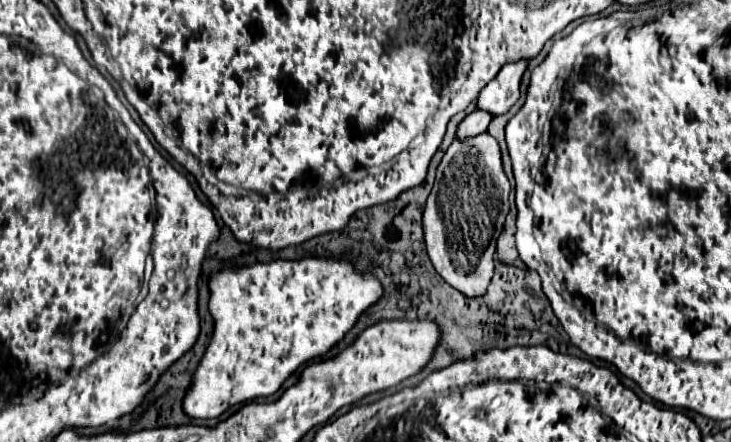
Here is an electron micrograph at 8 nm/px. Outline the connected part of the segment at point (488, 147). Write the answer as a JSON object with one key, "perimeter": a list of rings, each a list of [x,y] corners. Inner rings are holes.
{"perimeter":[[[488,132],[450,144],[438,166],[422,224],[426,252],[436,272],[466,296],[480,296],[490,284],[496,240],[510,208],[508,194],[510,182],[502,170],[500,146]]]}

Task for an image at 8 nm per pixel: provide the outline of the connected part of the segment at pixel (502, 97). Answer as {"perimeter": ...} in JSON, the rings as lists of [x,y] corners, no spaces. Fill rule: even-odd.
{"perimeter":[[[528,62],[506,64],[494,82],[486,84],[478,96],[478,110],[486,110],[494,116],[506,114],[520,96],[520,80]]]}

